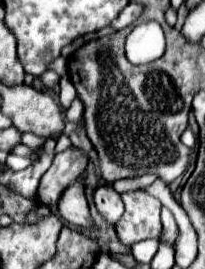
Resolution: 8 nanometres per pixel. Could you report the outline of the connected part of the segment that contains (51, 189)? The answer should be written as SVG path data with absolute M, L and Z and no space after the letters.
M69 146L65 152L55 154L51 168L41 178L39 202L57 204L61 192L65 192L69 182L81 176L85 168L87 168L87 154L77 146Z

